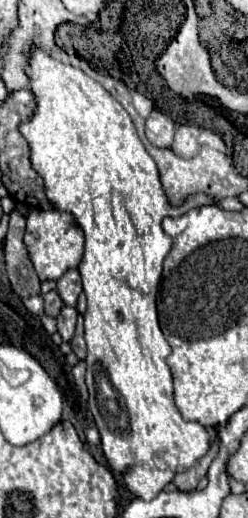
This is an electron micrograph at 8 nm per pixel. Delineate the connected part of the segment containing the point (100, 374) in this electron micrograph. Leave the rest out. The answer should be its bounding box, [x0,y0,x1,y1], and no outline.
[19,47,211,501]

